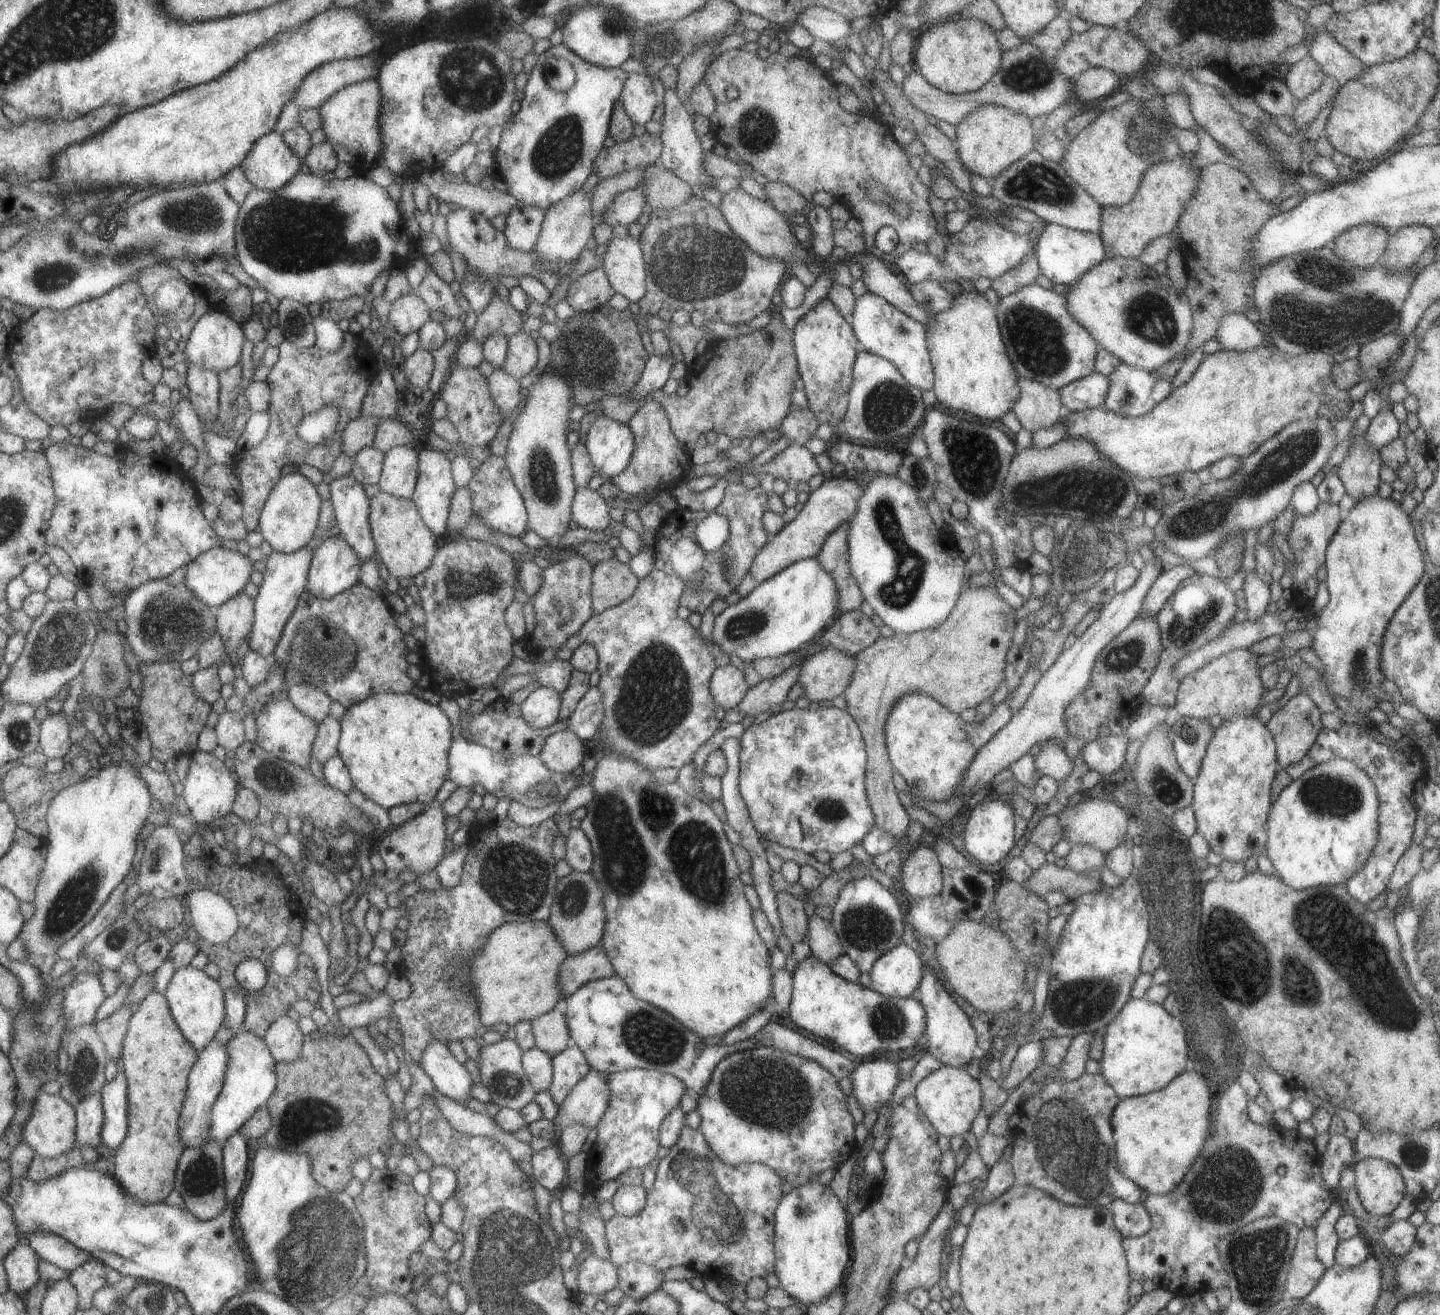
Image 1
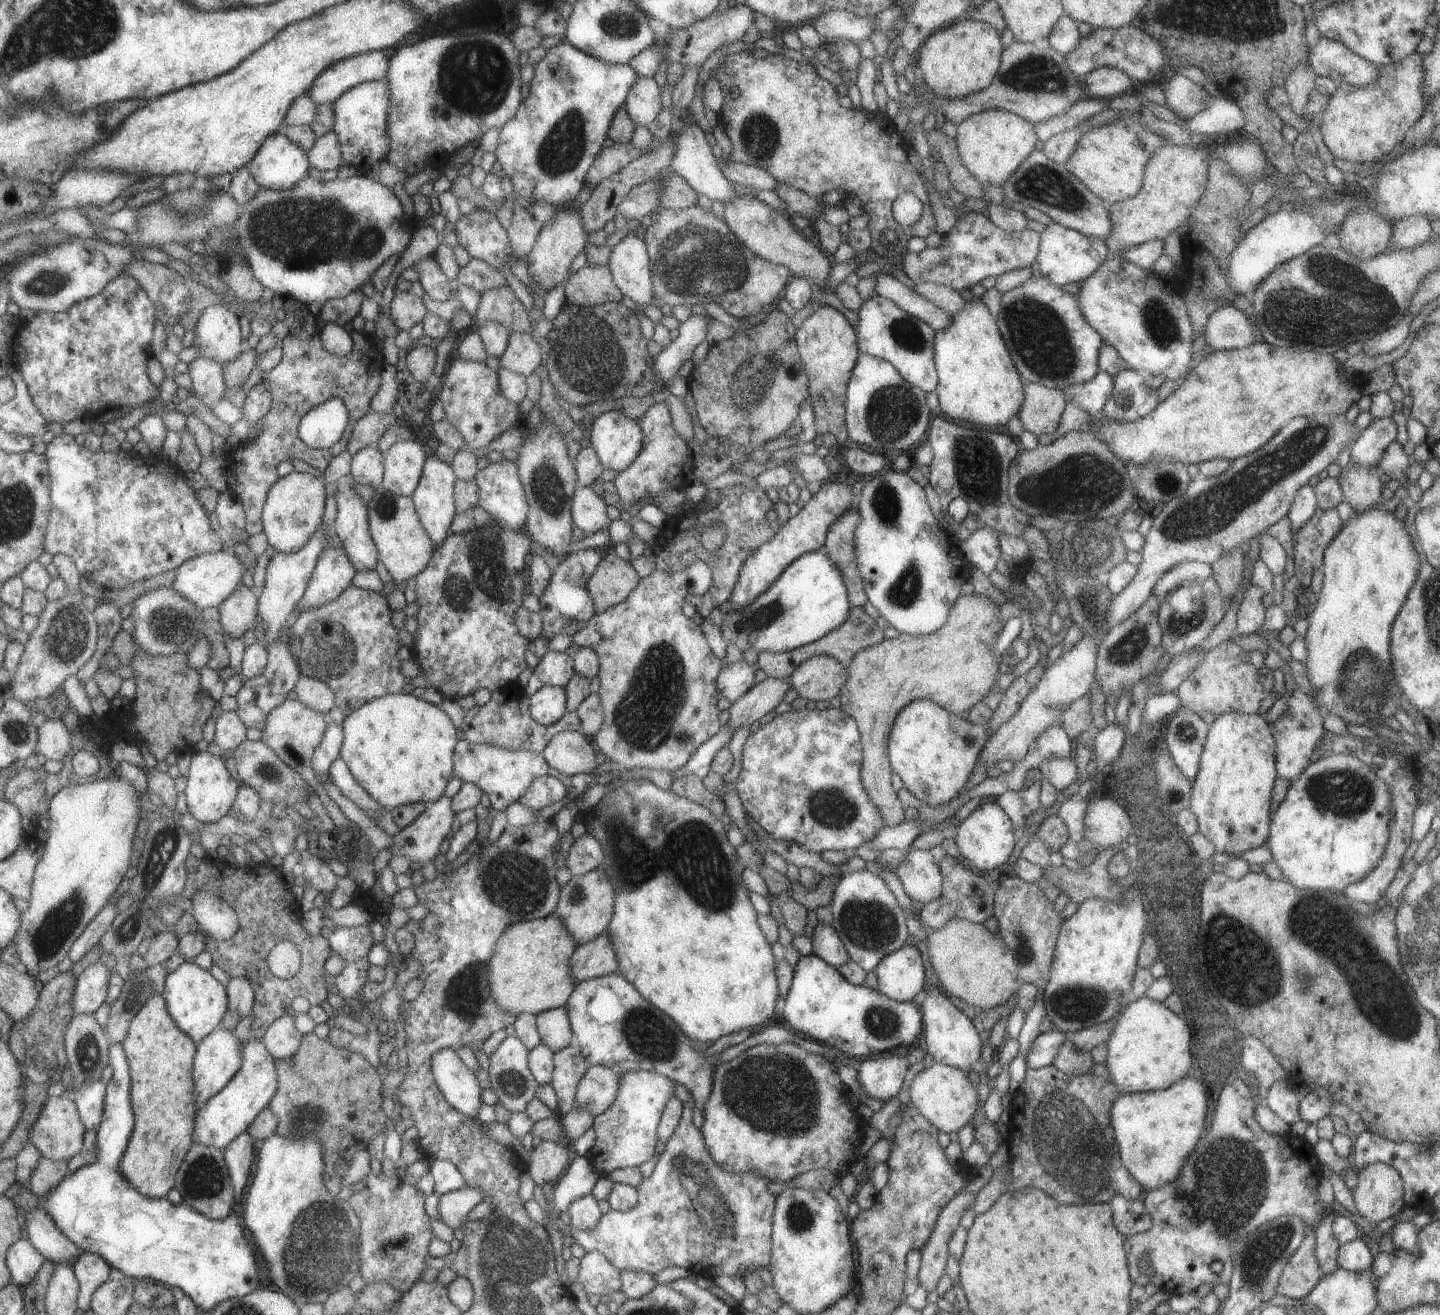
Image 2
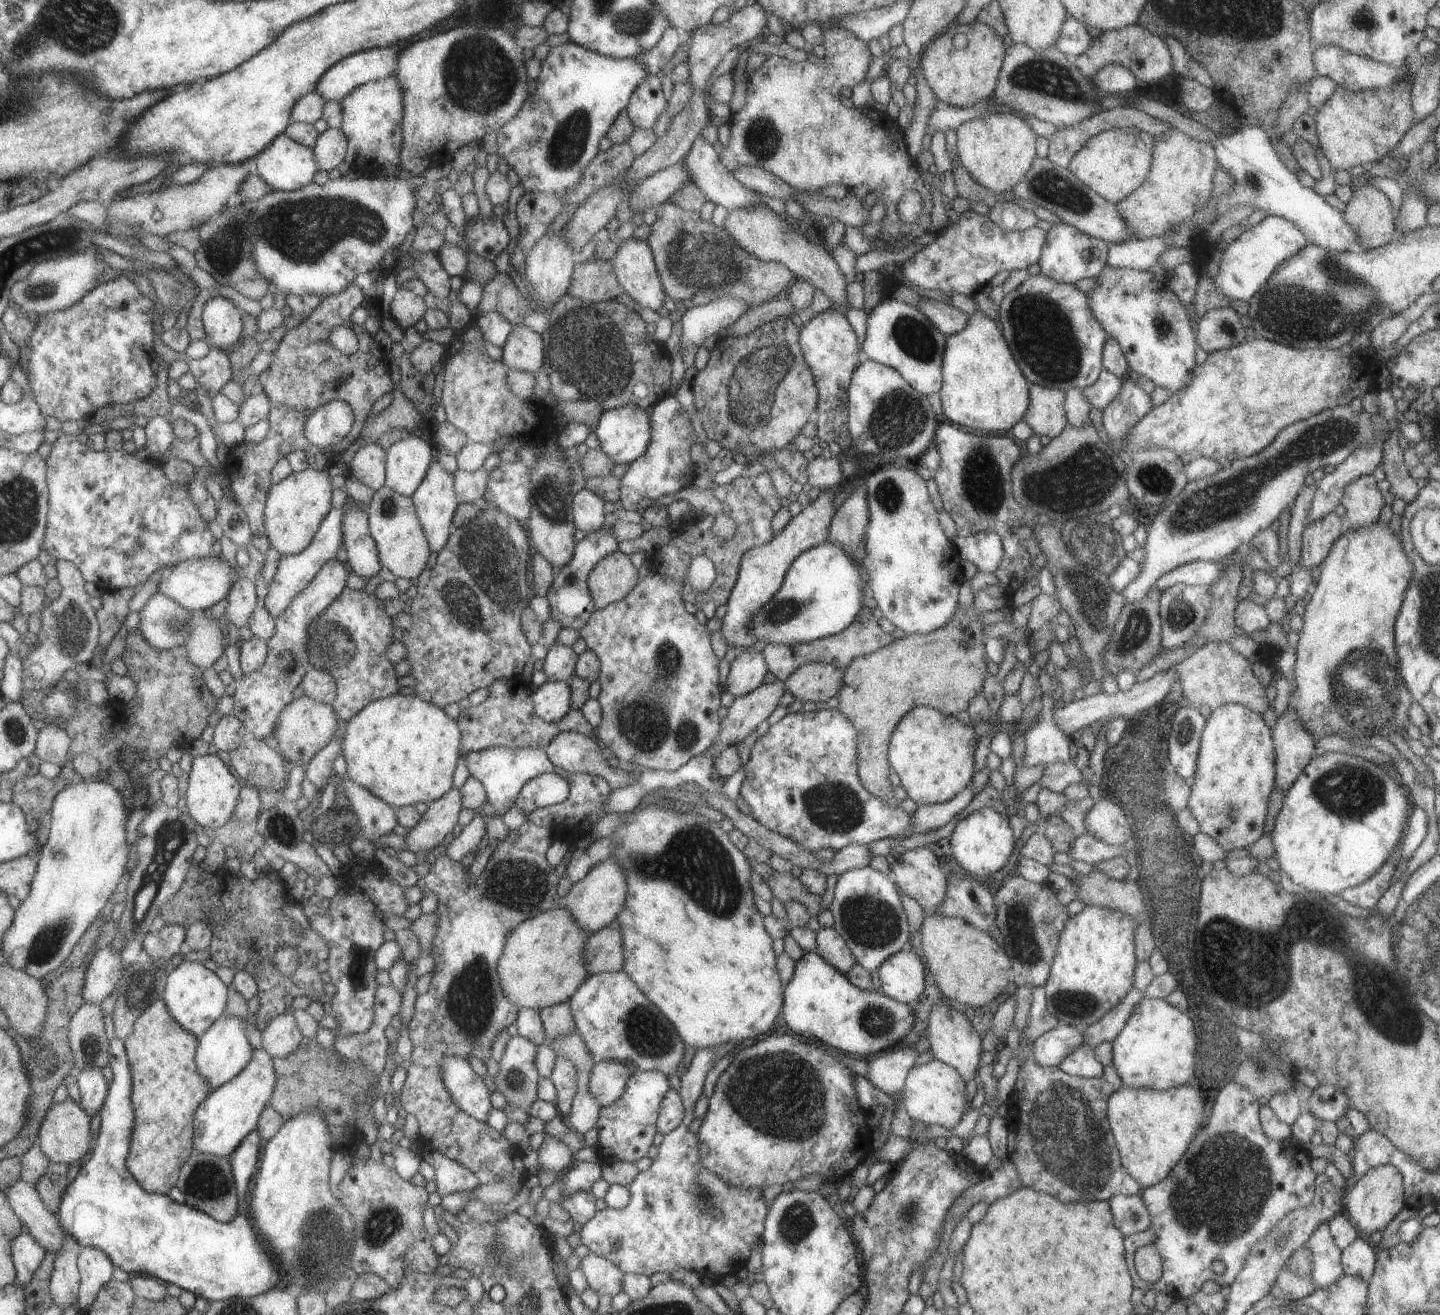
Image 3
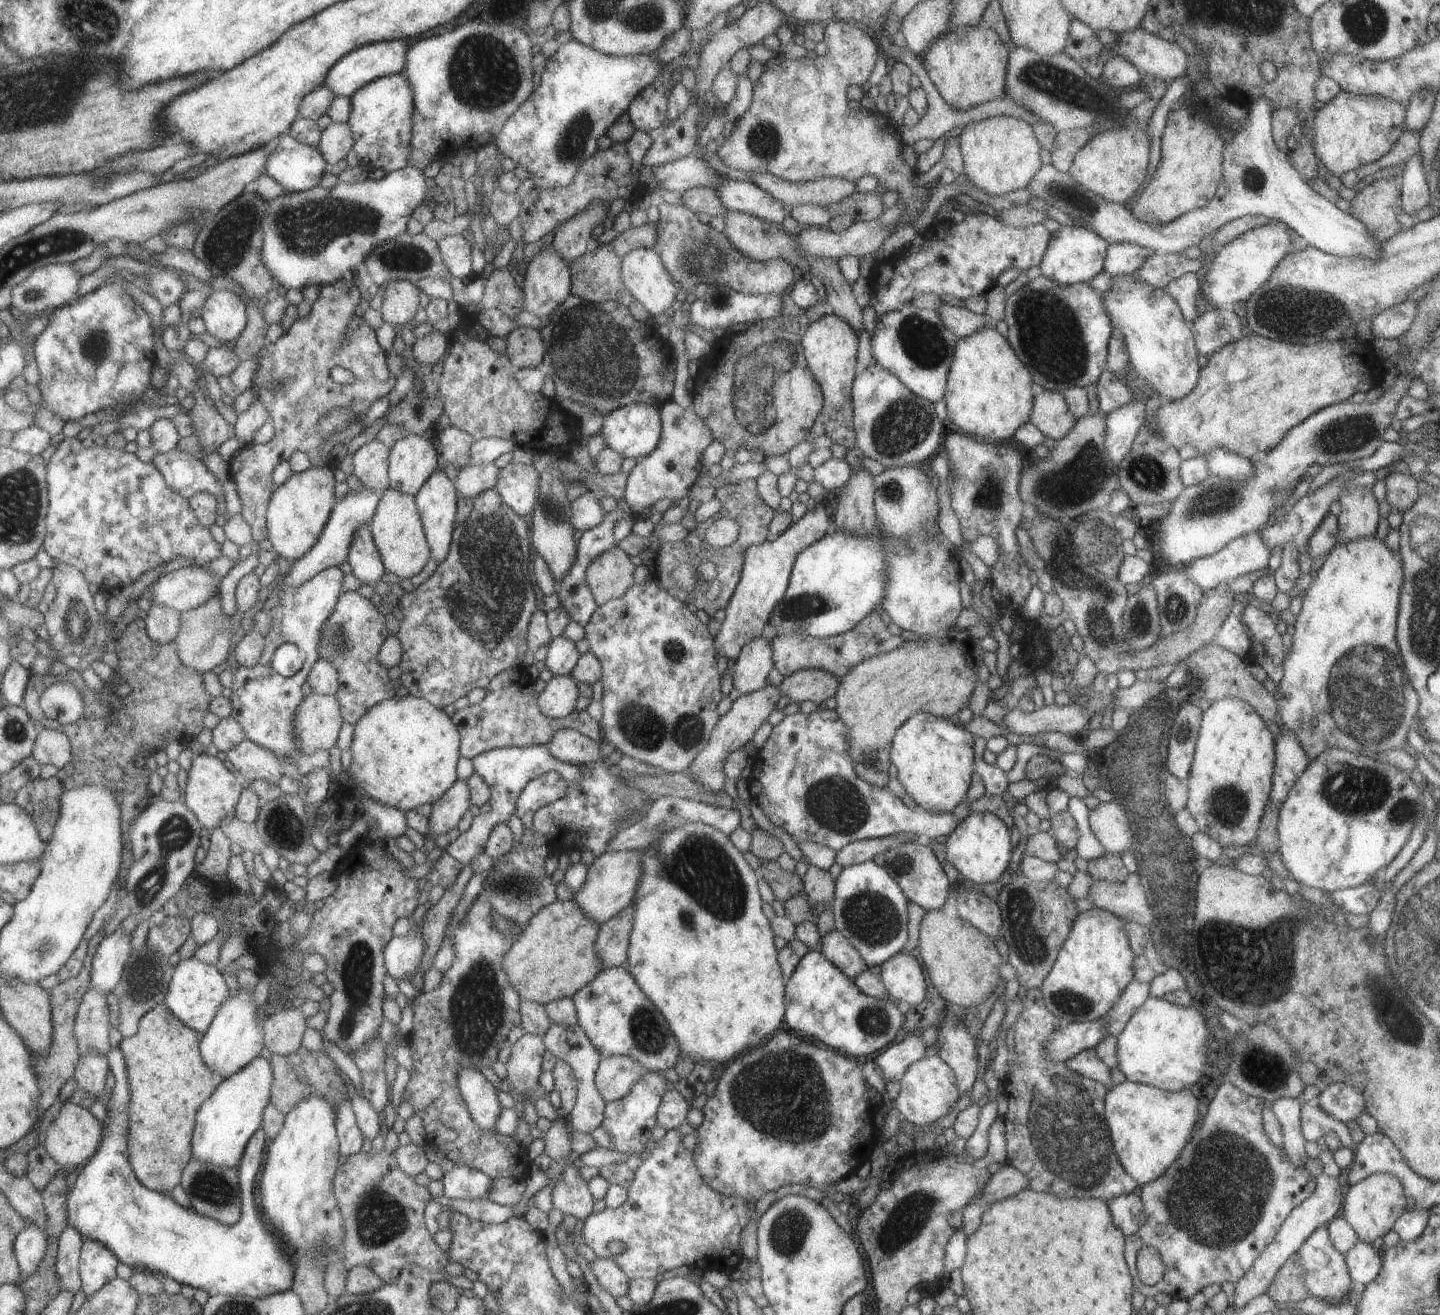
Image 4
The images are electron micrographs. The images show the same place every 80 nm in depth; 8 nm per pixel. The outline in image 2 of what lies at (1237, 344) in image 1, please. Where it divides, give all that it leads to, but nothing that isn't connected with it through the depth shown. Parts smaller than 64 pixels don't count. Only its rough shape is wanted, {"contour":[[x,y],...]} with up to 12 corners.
{"contour":[[1233,304],[1210,314],[1203,336],[1217,351],[1255,343],[1253,322]]}

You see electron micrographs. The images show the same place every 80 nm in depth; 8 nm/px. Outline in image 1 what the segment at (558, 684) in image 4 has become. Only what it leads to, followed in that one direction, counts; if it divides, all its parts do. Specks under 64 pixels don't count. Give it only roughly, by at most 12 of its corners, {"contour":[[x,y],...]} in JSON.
{"contour":[[535,688],[520,703],[521,714],[533,728],[558,720],[559,693]]}

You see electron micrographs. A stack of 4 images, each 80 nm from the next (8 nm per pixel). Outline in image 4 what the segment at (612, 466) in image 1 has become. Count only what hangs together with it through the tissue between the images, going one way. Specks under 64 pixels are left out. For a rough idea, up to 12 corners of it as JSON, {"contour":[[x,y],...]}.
{"contour":[[629,403],[603,415],[605,446],[636,459],[655,448],[655,405]]}

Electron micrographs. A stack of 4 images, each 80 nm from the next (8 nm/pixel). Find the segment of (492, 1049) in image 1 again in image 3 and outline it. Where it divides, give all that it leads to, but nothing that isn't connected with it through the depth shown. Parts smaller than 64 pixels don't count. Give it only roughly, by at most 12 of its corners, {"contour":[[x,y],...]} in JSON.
{"contour":[[509,1037],[498,1062],[495,1089],[510,1106],[529,1108],[538,1081],[538,1050]]}

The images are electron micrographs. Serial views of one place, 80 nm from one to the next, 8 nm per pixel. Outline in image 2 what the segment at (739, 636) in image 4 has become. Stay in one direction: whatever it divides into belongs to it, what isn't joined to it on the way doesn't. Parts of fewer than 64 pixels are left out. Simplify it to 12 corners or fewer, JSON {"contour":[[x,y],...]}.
{"contour":[[821,483],[745,559],[730,610],[756,599],[796,558],[821,550],[856,497]]}

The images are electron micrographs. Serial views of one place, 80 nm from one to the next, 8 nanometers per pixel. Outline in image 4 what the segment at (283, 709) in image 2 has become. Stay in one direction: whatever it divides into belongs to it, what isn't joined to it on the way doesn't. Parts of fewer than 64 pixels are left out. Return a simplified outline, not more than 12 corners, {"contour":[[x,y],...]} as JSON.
{"contour":[[311,692],[293,721],[300,754],[337,746],[345,719],[335,695]]}

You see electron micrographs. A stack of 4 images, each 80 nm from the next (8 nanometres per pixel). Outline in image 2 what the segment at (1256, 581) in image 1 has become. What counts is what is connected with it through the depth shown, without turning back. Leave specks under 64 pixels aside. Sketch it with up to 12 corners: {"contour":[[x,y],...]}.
{"contour":[[1249,583],[1236,612],[1235,635],[1263,622],[1264,592]]}

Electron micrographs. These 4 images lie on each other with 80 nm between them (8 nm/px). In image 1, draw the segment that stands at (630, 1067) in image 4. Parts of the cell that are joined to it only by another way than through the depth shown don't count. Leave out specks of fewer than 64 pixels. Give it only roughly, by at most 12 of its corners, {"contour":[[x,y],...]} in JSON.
{"contour":[[590,1069],[558,1104],[557,1134],[571,1122],[595,1128],[609,1100]]}

